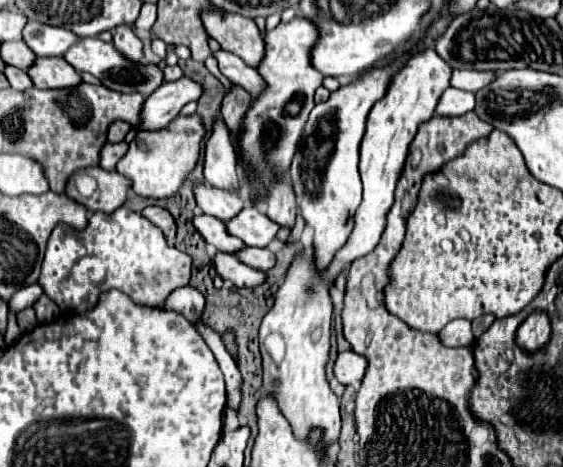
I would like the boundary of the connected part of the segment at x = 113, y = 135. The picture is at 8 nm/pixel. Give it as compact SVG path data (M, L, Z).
M115 121L115 123L111 123L109 133L107 133L107 143L119 143L119 141L123 141L125 135L129 133L129 129L131 129L131 125L125 123L125 121Z

